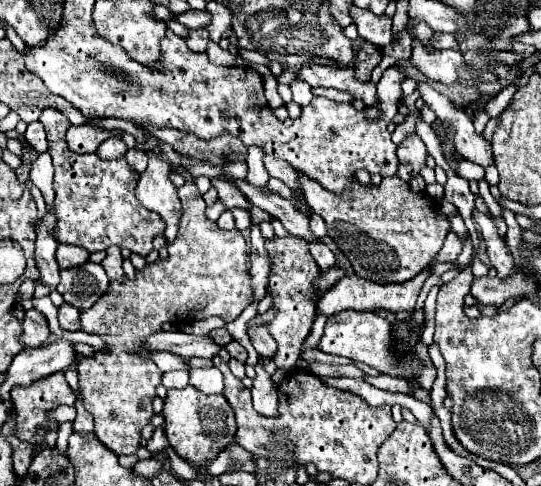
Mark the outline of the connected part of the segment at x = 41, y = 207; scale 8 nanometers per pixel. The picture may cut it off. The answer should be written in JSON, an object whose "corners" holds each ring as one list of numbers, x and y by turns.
{"corners":[[30,179,25,183,27,189,30,191,34,201,36,202,38,209,38,219,42,219,43,215,45,215,45,211,47,209,45,200,40,192,40,190,31,182]]}

